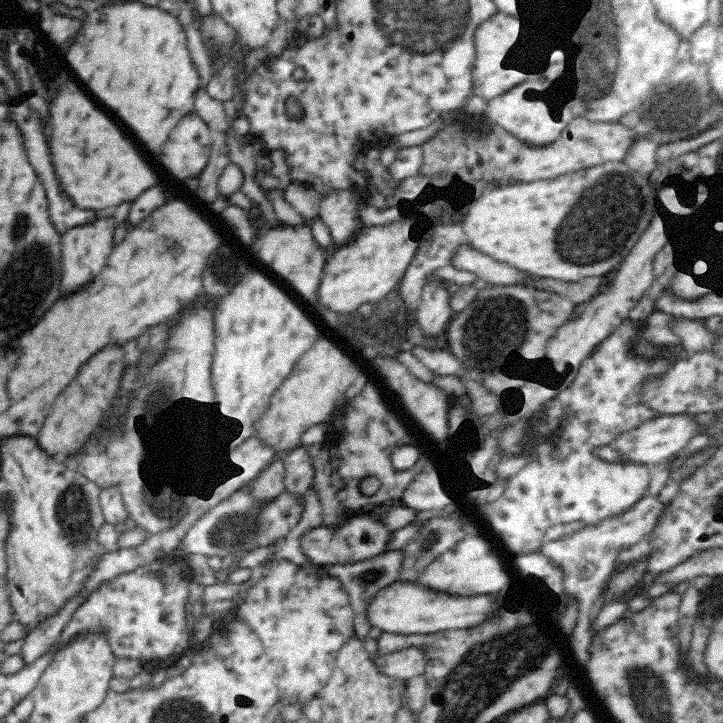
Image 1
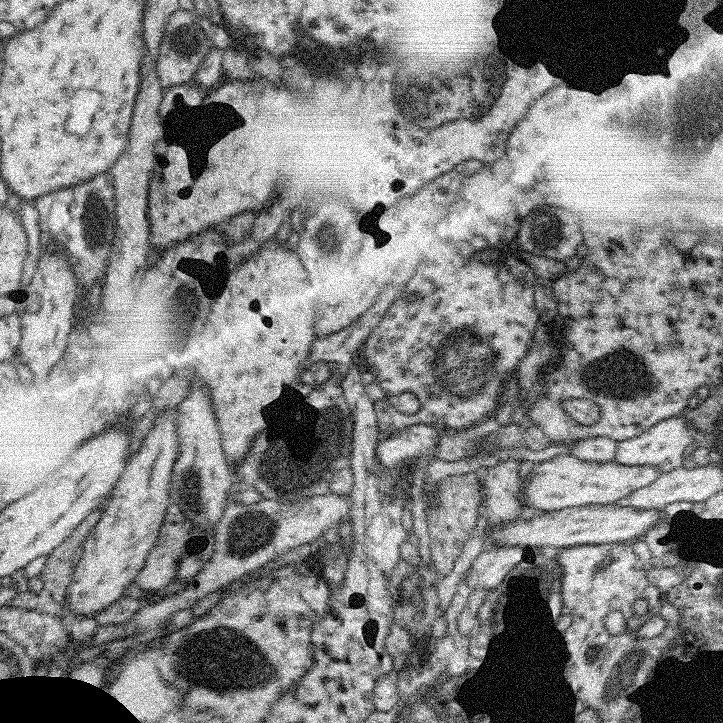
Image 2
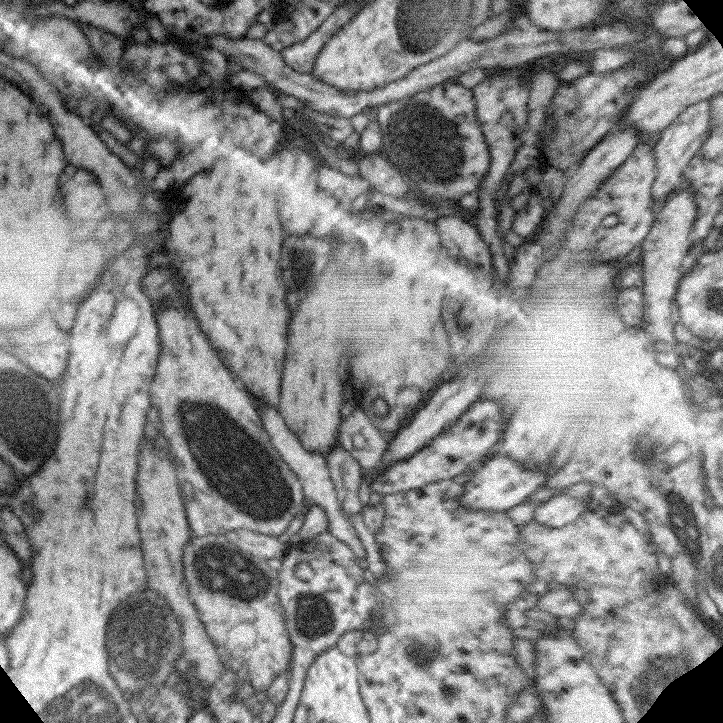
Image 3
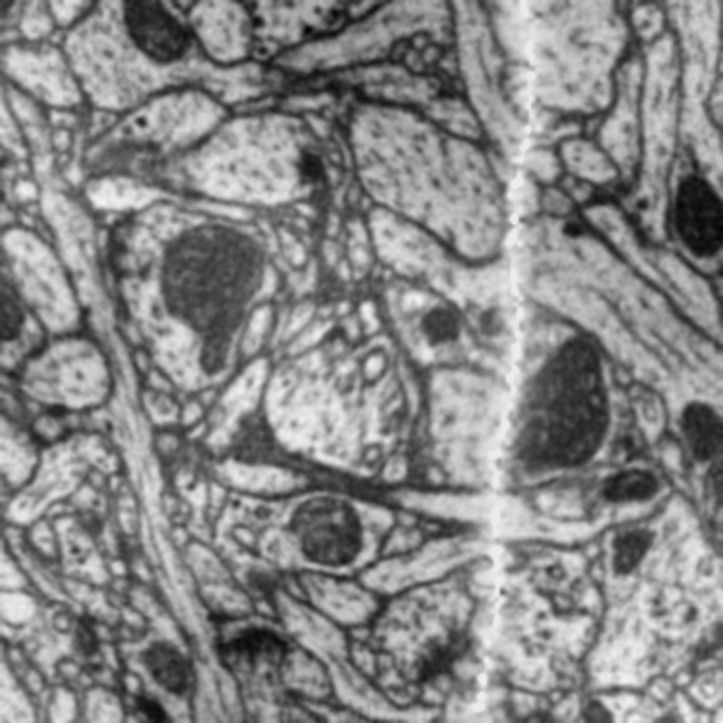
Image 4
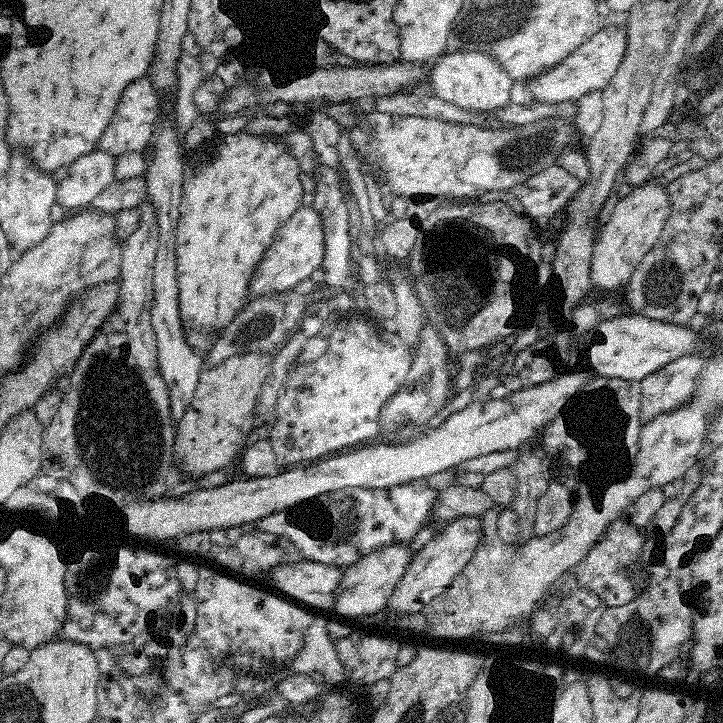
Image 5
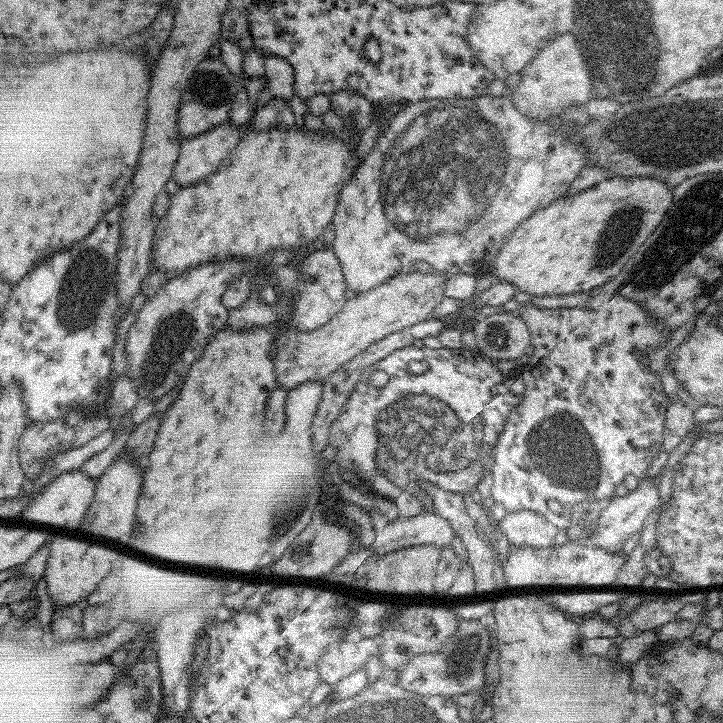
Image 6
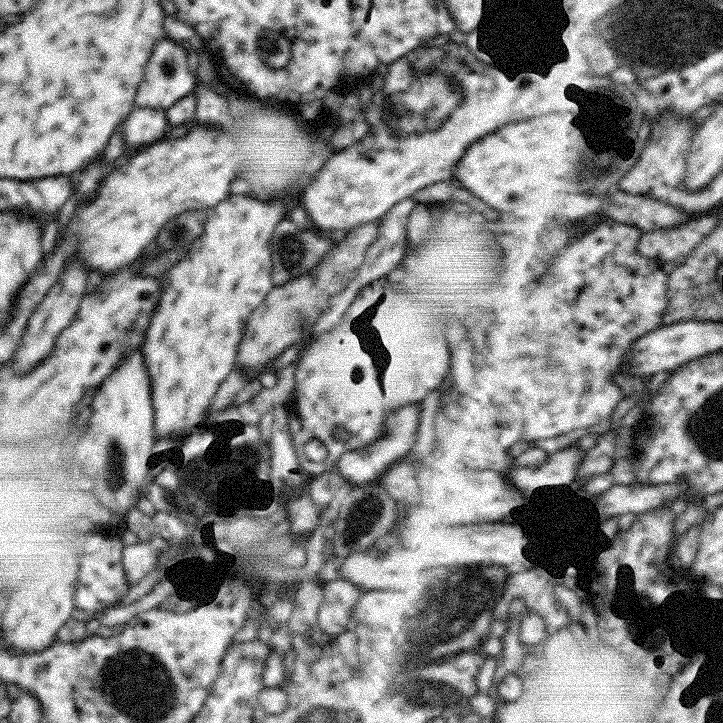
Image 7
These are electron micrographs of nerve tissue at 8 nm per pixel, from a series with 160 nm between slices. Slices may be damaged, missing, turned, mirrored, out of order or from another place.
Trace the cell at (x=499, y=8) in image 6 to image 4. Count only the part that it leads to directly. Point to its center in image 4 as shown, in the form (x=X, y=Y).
(x=222, y=29)

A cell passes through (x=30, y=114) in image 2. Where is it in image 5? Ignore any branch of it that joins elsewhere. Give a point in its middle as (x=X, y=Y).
(x=86, y=25)

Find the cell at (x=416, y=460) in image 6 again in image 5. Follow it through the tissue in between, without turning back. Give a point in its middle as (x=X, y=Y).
(x=324, y=404)

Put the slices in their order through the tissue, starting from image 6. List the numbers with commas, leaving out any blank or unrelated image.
6, 2, 7, 1, 3, 5, 4

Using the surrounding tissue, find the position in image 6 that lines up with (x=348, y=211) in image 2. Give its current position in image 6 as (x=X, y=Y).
(x=329, y=286)

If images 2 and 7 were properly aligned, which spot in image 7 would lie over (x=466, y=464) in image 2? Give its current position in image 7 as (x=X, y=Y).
(x=393, y=499)

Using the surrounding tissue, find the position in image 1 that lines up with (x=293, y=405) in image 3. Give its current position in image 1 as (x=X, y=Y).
(x=256, y=419)

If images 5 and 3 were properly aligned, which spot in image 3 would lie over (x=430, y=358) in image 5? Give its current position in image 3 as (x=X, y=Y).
(x=449, y=227)

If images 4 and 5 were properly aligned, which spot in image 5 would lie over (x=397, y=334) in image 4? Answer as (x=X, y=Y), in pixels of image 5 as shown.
(x=282, y=342)

